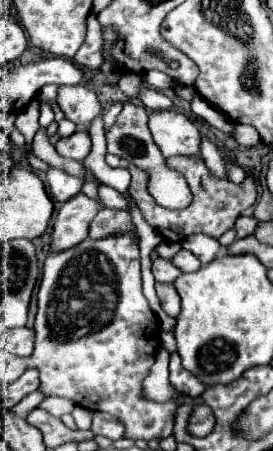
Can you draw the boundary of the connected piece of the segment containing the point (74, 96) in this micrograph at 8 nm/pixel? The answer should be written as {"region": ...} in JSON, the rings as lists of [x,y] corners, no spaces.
{"region":[[[86,85],[58,87],[56,103],[64,111],[64,115],[80,127],[90,125],[92,119],[102,111],[102,105],[100,105],[96,93],[90,91]]]}

